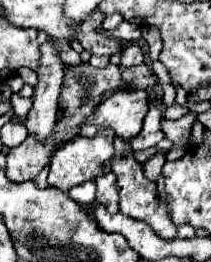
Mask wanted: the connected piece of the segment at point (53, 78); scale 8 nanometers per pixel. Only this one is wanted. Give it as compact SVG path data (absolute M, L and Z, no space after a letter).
M51 38L41 46L41 66L37 70L39 84L33 96L33 108L27 114L27 130L39 140L51 136L57 120L57 100L63 84L63 62L51 44Z

